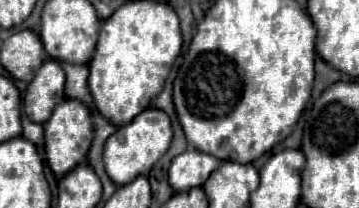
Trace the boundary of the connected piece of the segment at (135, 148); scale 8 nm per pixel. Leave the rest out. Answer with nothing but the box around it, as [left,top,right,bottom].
[104,108,172,184]

